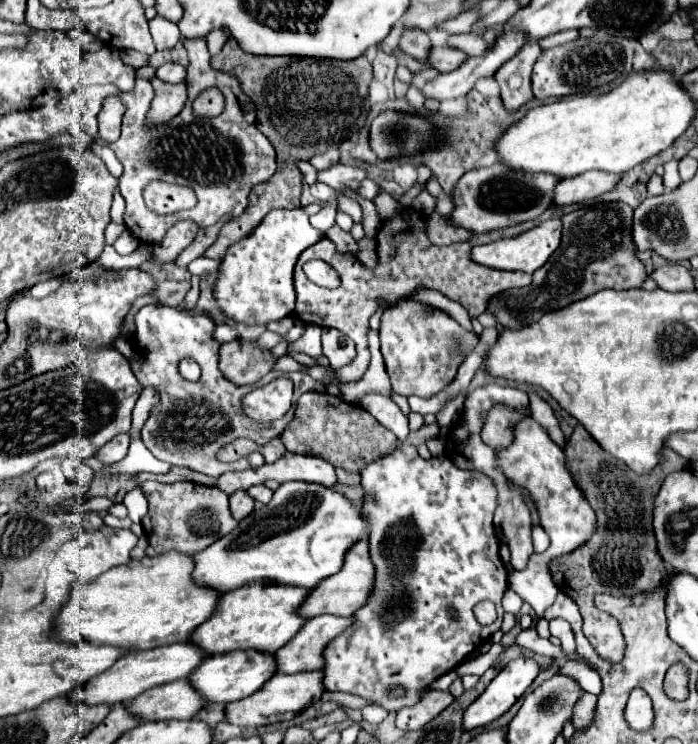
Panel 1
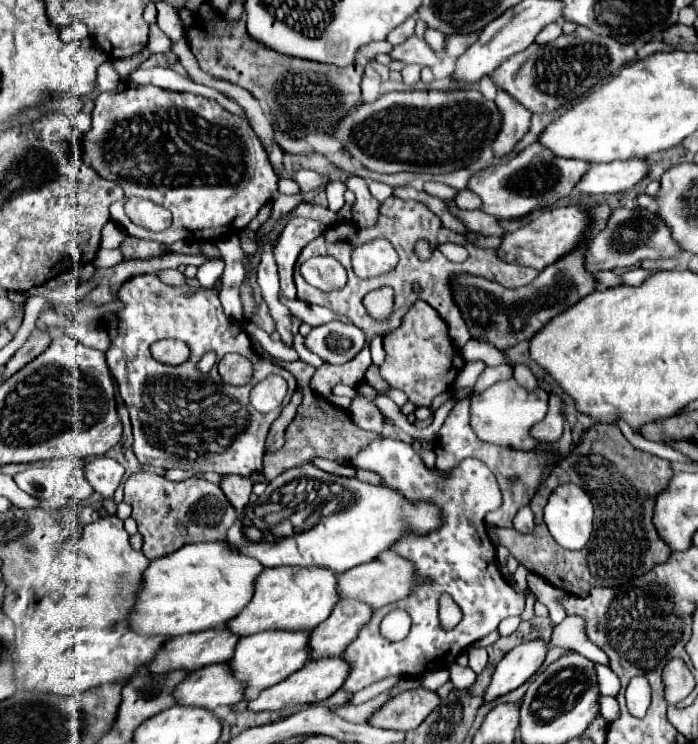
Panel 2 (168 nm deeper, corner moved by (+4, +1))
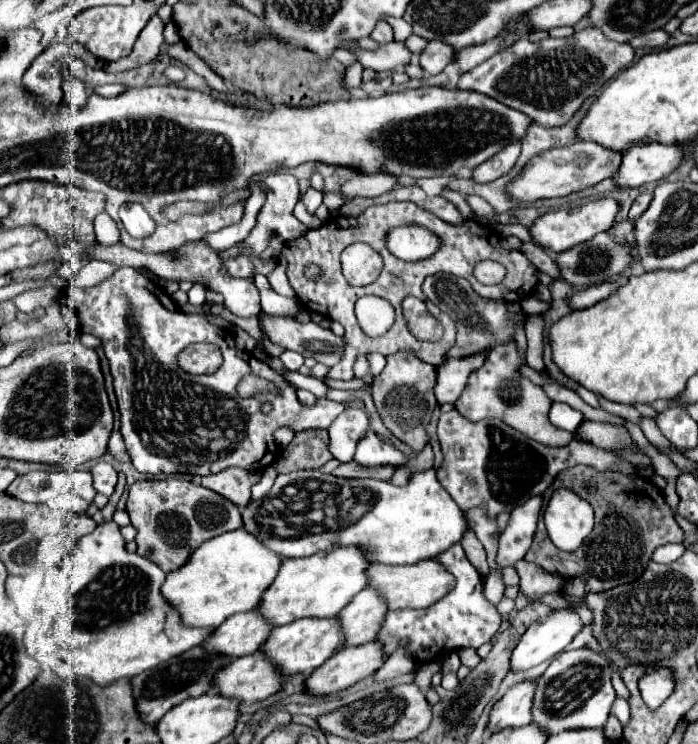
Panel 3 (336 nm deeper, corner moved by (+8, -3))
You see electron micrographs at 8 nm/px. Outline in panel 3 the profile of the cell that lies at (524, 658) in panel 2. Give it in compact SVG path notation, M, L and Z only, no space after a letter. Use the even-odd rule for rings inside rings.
M570 608L552 610L550 616L538 620L534 626L528 628L528 632L524 632L522 640L512 652L510 670L522 672L546 660L552 660L572 642L572 638L580 630L582 620L574 610Z

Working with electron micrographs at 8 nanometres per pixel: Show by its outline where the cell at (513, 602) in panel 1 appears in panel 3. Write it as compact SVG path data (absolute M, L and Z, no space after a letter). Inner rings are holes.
M618 696L618 698L614 700L614 704L612 704L612 714L614 714L622 724L626 724L626 720L630 718L630 706L628 706L628 702Z

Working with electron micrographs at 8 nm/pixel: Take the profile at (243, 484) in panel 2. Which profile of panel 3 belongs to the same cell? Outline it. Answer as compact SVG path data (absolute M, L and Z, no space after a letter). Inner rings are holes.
M228 468L218 474L202 476L200 484L218 492L220 496L234 502L238 508L244 508L250 502L250 488L262 478L262 472L242 470L242 468Z

